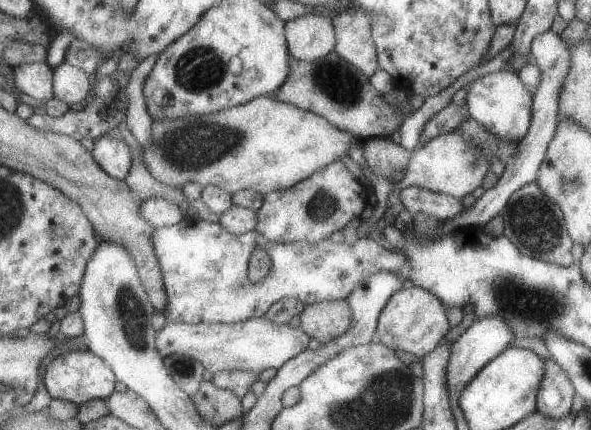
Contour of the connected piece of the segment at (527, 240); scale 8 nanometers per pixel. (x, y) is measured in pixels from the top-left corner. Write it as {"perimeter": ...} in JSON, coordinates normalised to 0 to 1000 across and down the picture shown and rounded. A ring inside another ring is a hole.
{"perimeter":[[[907,421],[876,437],[851,486],[854,544],[890,593],[949,619],[973,614],[966,593],[971,558],[956,526],[951,488],[909,430]]]}

